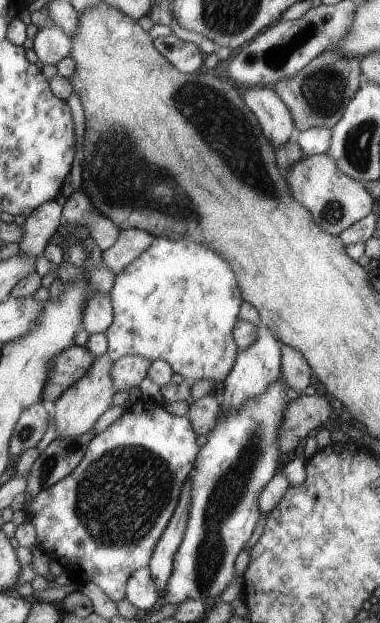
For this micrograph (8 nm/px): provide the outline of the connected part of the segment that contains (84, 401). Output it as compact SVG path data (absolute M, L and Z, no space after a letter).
M107 353L96 358L84 376L49 406L52 409L51 412L55 414L57 437L74 437L91 431L93 424L99 420L99 416L111 406L111 400L115 396L113 366L114 360L111 360Z

